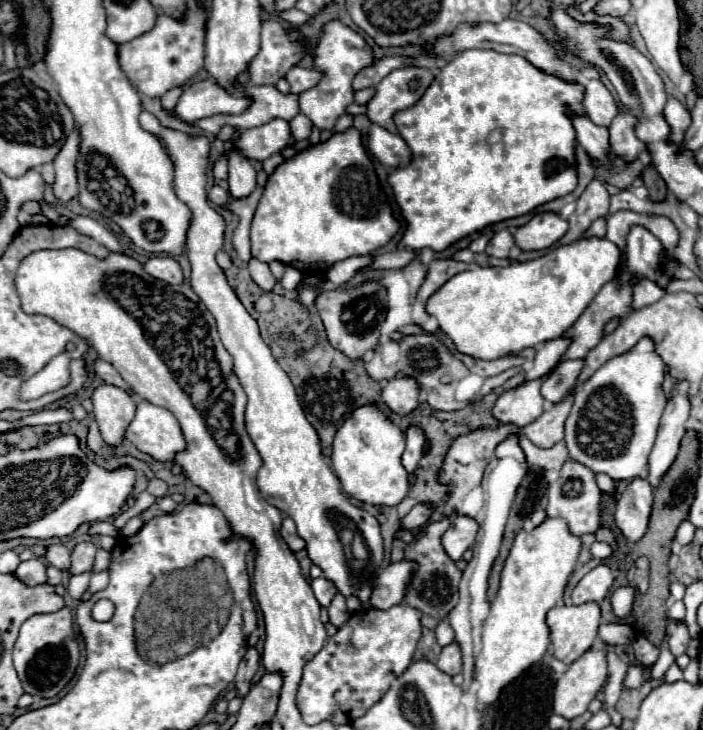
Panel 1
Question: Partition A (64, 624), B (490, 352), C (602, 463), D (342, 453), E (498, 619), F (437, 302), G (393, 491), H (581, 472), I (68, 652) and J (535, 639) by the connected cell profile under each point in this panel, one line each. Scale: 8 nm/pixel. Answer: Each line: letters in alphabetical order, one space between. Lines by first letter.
A I
B F
C
D G
E J
H

